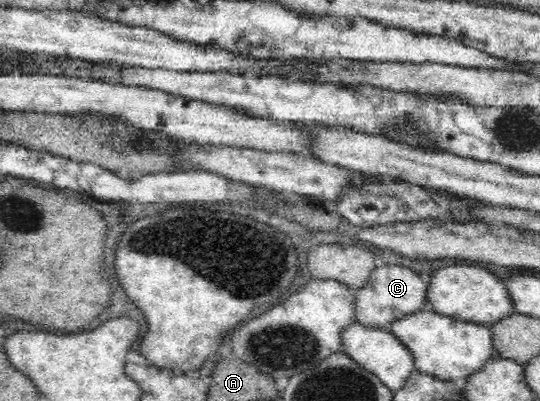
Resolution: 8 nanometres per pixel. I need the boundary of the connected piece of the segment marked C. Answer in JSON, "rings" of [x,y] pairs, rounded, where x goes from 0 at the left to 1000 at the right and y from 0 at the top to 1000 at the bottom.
{"rings":[[[720,658],[693,671],[678,713],[657,726],[656,800],[678,815],[720,825],[722,805],[787,771],[791,708],[756,663]]]}

